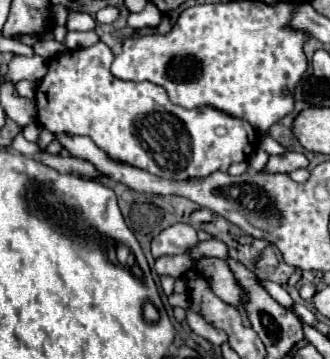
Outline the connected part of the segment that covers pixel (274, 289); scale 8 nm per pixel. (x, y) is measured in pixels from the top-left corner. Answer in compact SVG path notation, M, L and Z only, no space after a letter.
M258 279L258 283L280 303L280 305L292 305L292 297L288 295L286 289L282 289L278 283L272 283L272 281L262 281Z

